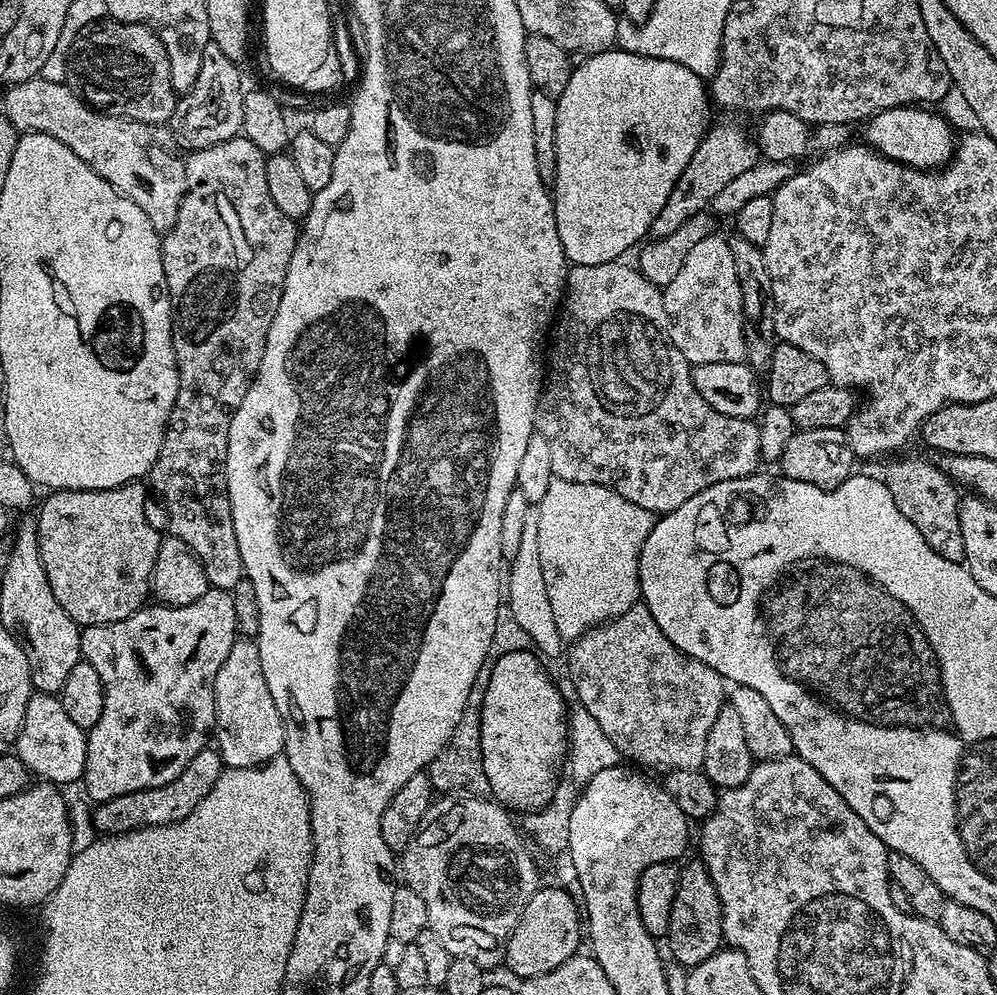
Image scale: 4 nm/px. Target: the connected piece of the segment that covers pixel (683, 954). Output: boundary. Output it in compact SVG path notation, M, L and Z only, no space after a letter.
M693 858L680 868L678 890L674 894L674 906L670 906L670 930L666 937L668 948L677 965L685 970L697 968L706 958L720 951L724 931L722 930L722 906L718 890L706 870L704 861Z

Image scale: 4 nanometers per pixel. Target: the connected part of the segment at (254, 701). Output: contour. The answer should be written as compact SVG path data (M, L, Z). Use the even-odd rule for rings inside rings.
M237 638L234 646L230 646L230 654L226 654L226 662L222 662L214 678L214 706L219 731L228 735L217 735L214 744L227 767L259 768L283 753L284 723L278 714L278 706L274 706L274 698L270 698L270 686L266 686L266 674L262 674L262 658L255 639Z

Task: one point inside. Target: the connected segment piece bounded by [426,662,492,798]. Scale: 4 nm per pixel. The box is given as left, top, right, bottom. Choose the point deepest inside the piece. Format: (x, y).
(457, 769)

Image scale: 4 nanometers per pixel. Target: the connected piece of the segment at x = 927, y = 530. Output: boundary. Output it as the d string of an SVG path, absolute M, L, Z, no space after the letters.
M900 456L892 460L884 468L882 479L884 485L890 490L898 510L918 526L918 534L926 538L930 550L934 554L942 554L942 558L951 560L964 560L964 547L962 546L962 526L960 525L961 493L957 485L948 479L948 473L943 467L931 464L924 456Z

